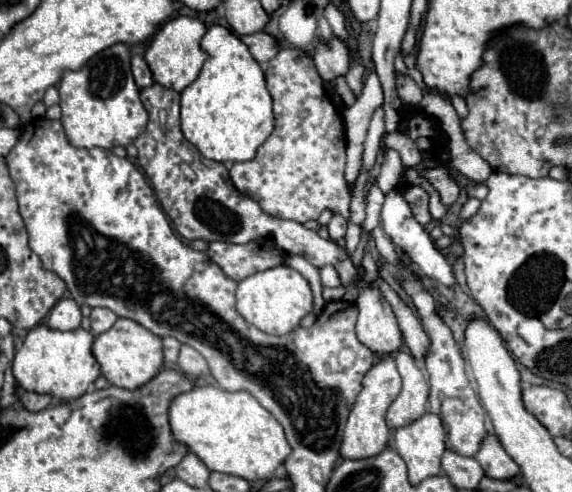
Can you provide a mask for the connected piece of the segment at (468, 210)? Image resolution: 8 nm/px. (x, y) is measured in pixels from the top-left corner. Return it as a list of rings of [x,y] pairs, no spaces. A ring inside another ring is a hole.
[[[469,198],[467,202],[461,209],[460,218],[462,221],[466,221],[470,219],[473,215],[475,215],[480,207],[480,200],[476,198]]]

